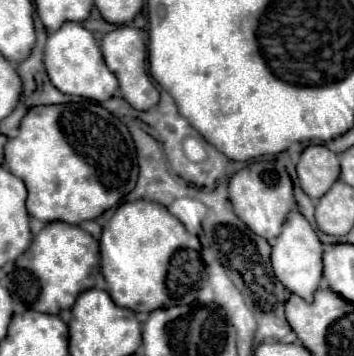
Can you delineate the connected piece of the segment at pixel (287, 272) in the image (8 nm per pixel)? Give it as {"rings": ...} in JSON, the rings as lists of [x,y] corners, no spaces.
{"rings":[[[292,211],[286,219],[288,221],[284,223],[282,233],[272,247],[272,269],[288,291],[300,295],[304,301],[312,301],[312,295],[322,279],[322,243],[300,211]]]}

